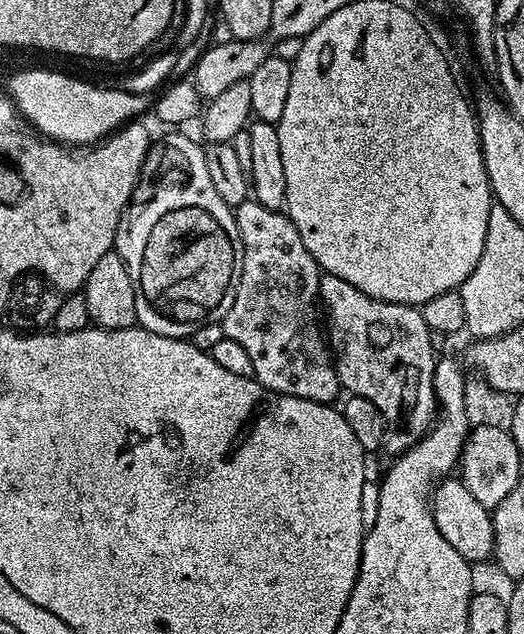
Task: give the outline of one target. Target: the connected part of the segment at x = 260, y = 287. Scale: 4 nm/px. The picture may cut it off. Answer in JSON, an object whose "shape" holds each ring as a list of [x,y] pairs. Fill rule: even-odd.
{"shape":[[[247,198],[234,209],[234,221],[242,239],[242,269],[232,310],[228,310],[228,314],[220,321],[222,335],[232,338],[232,342],[237,342],[250,355],[253,379],[266,391],[279,392],[281,396],[304,398],[317,404],[333,405],[338,392],[340,393],[340,385],[334,369],[334,357],[320,323],[318,263],[312,258],[312,254],[308,254],[308,246],[304,246],[296,226],[285,211],[266,208],[257,200]]]}

